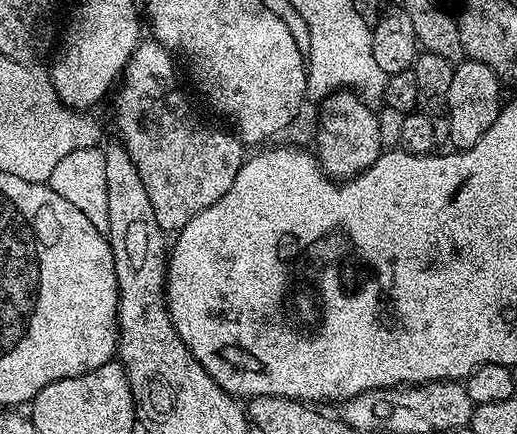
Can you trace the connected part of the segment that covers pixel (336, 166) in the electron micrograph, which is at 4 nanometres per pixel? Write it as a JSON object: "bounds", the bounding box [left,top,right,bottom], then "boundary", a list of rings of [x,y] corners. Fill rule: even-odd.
{"bounds":[315,93,383,182],"boundary":[[[332,93],[320,102],[321,114],[317,117],[317,149],[315,156],[330,178],[338,182],[357,177],[383,152],[381,146],[381,121],[373,114],[374,106],[355,93]]]}

